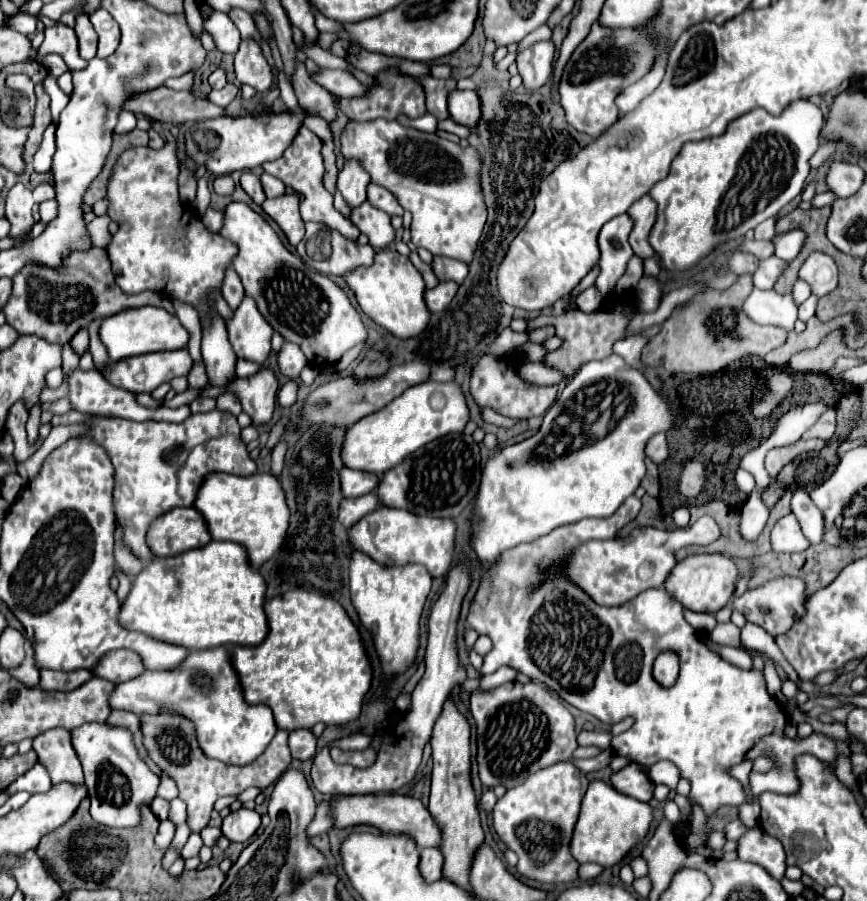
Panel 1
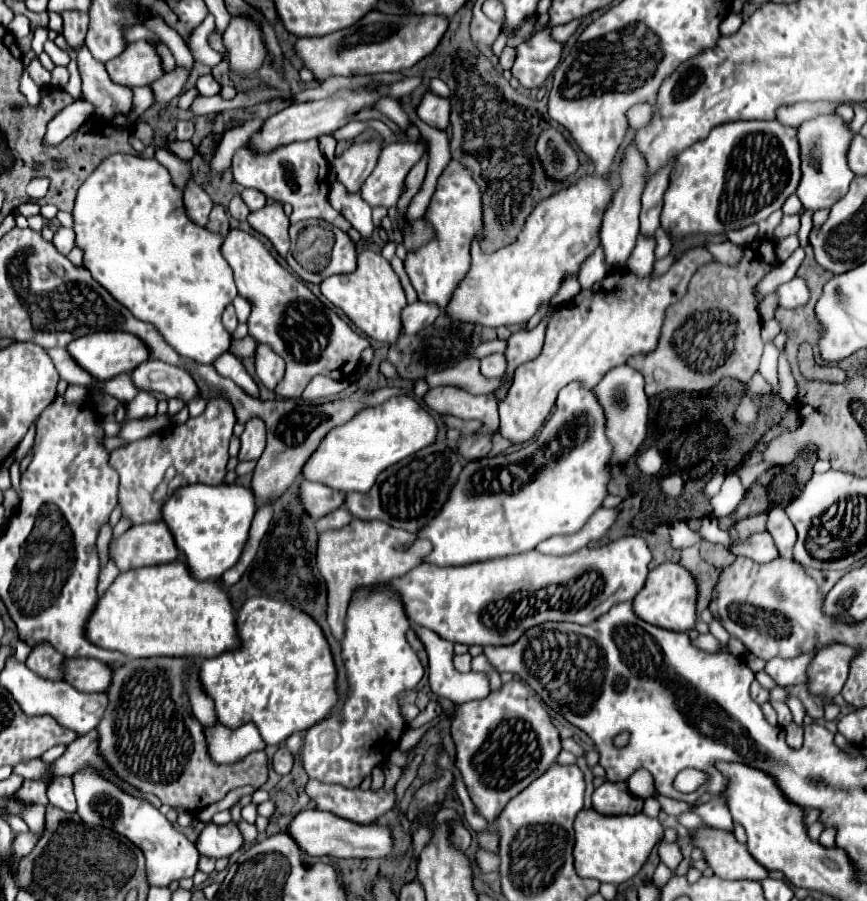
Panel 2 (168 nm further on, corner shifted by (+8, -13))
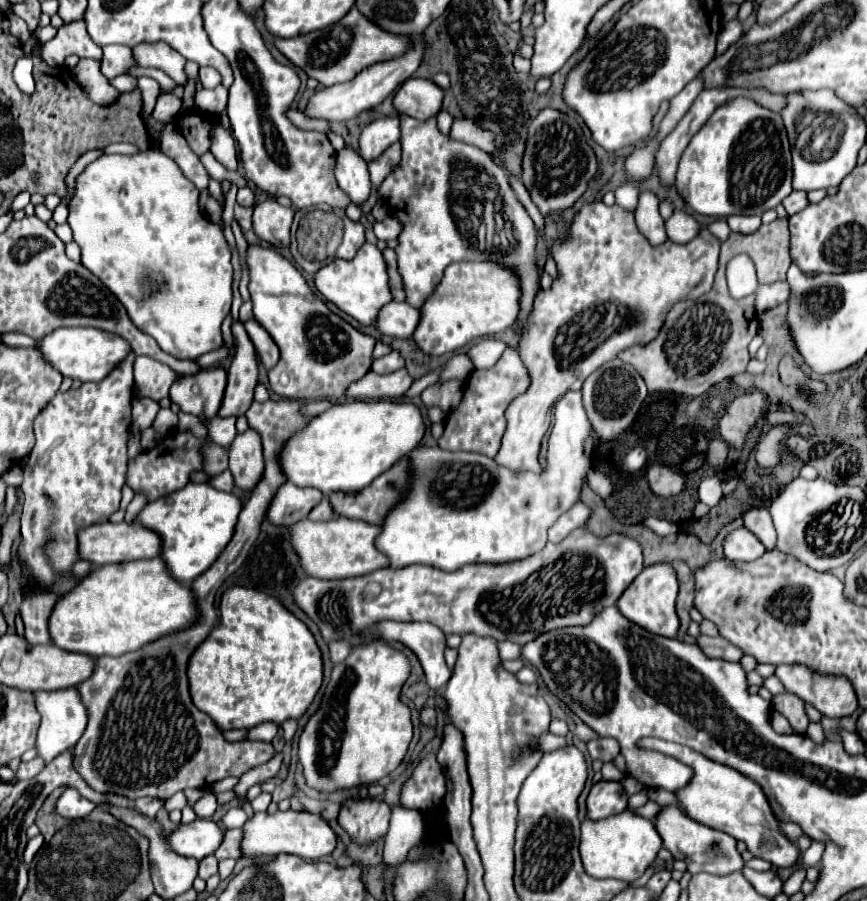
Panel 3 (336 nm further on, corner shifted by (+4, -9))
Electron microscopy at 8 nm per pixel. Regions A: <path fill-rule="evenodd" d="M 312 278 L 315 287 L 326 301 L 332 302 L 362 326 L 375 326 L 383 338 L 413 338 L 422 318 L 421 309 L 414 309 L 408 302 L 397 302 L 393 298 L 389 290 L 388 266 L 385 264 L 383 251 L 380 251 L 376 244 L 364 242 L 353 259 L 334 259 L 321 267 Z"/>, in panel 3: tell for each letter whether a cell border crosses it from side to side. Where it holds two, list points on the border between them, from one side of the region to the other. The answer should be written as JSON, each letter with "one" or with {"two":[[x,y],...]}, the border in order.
{"A":{"two":[[393,298],[376,315],[375,326]]}}

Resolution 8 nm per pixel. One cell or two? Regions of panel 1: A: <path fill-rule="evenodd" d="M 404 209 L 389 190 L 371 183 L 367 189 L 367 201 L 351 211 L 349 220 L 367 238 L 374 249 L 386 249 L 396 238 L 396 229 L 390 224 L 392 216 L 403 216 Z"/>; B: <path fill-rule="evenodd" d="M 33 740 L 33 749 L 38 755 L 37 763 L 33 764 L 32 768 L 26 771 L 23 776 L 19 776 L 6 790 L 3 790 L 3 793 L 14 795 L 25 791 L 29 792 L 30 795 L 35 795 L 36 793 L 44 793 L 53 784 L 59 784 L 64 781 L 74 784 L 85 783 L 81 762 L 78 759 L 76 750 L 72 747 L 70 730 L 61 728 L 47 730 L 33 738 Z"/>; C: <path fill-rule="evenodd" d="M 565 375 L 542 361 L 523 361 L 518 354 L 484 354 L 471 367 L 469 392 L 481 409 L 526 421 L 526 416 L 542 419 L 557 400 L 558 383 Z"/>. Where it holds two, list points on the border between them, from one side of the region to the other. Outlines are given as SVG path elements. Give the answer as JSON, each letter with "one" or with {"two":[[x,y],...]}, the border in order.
{"A":{"two":[[367,201],[379,208],[391,216]]},"B":{"two":[[38,761],[47,769],[53,783]]},"C":{"two":[[522,360],[518,366],[518,373],[524,379],[538,384],[554,383],[556,385]]}}

